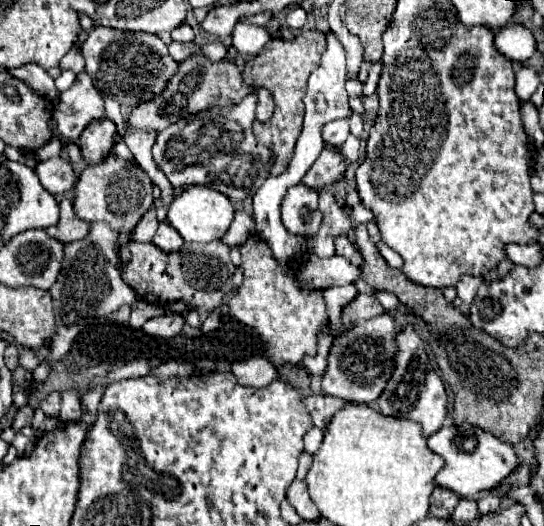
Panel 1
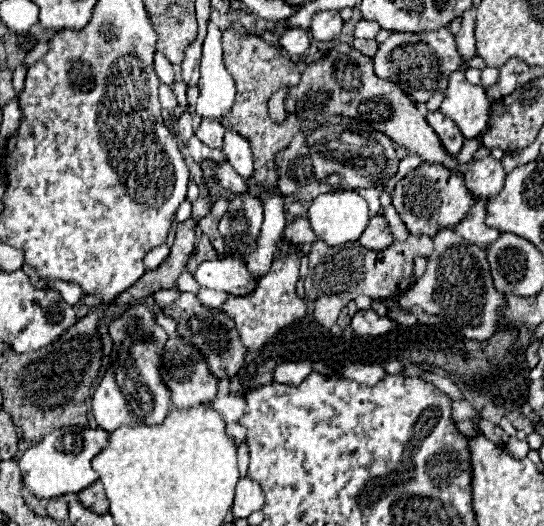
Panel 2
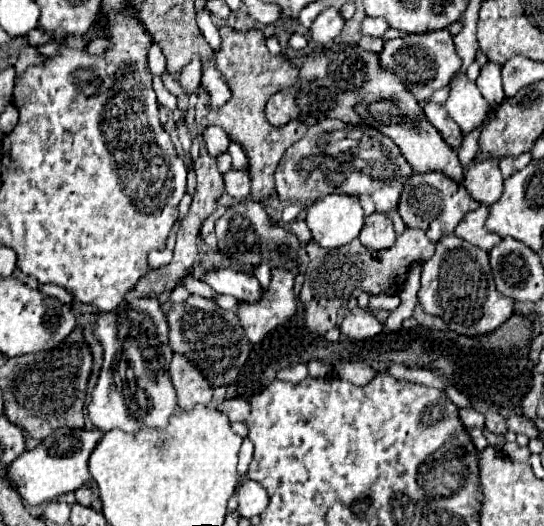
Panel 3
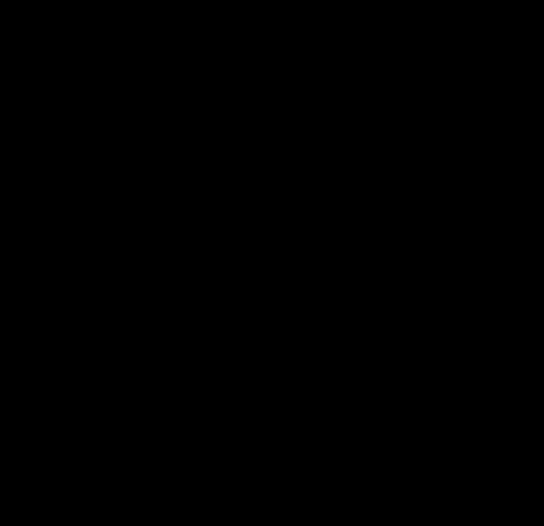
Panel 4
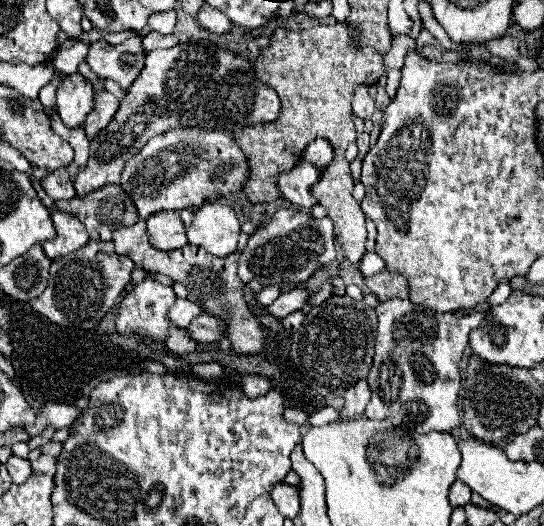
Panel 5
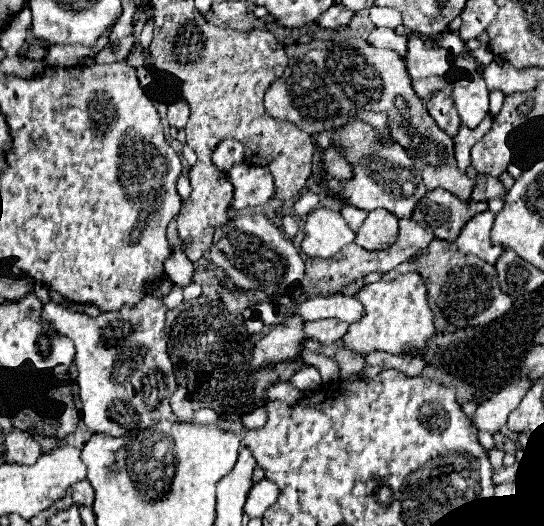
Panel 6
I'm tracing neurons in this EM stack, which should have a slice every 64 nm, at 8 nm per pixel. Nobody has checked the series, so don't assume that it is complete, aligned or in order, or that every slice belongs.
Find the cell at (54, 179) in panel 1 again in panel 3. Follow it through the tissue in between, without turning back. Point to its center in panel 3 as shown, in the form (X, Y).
(484, 181)

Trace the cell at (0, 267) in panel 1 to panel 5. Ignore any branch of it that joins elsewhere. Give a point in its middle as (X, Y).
(24, 279)

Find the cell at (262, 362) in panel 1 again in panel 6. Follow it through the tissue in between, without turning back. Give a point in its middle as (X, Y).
(285, 393)

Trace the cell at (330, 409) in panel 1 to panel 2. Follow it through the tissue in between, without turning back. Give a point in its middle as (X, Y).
(232, 408)

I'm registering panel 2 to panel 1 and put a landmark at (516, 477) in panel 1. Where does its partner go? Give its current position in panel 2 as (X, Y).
(27, 477)

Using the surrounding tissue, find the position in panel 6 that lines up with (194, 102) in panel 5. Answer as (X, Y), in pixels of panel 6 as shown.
(349, 102)

